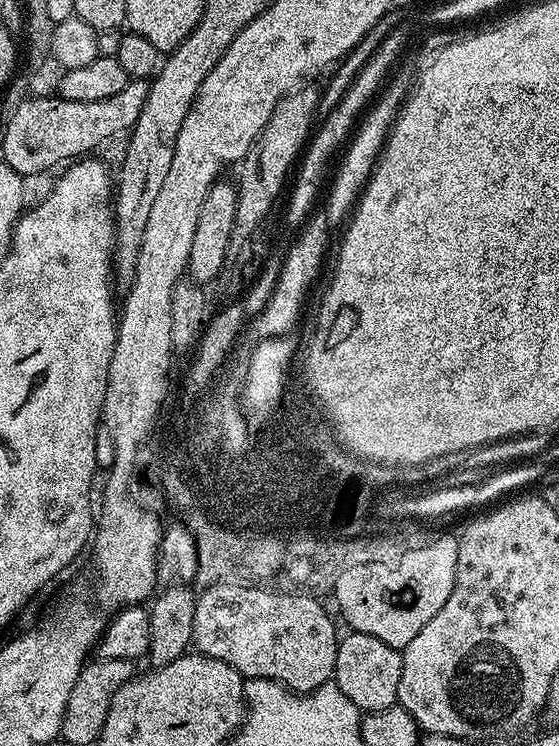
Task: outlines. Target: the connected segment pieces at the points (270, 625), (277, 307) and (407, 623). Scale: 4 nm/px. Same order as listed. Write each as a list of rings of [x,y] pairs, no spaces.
[[[232,586],[207,587],[196,598],[194,630],[192,631],[192,642],[195,651],[201,656],[209,656],[218,662],[226,662],[226,666],[234,666],[234,670],[238,670],[241,676],[248,680],[276,680],[279,684],[284,685],[285,688],[289,688],[294,693],[310,694],[333,679],[336,645],[338,643],[338,631],[336,632],[335,622],[328,617],[327,610],[316,600],[319,599],[312,594],[293,594],[288,590],[269,590],[259,586],[249,586],[246,588]]]
[[[324,210],[313,211],[299,229],[300,237],[291,241],[288,256],[281,268],[281,276],[278,278],[277,288],[265,308],[255,316],[256,342],[269,339],[272,336],[287,336],[293,331],[292,323],[300,316],[300,307],[304,304],[304,295],[312,284],[312,279],[320,272],[324,264],[324,247],[328,244],[328,213]]]
[[[440,536],[429,548],[412,548],[395,562],[363,564],[346,570],[336,579],[334,597],[340,603],[340,612],[353,632],[382,638],[386,646],[404,649],[406,645],[442,610],[458,566],[458,539]]]

